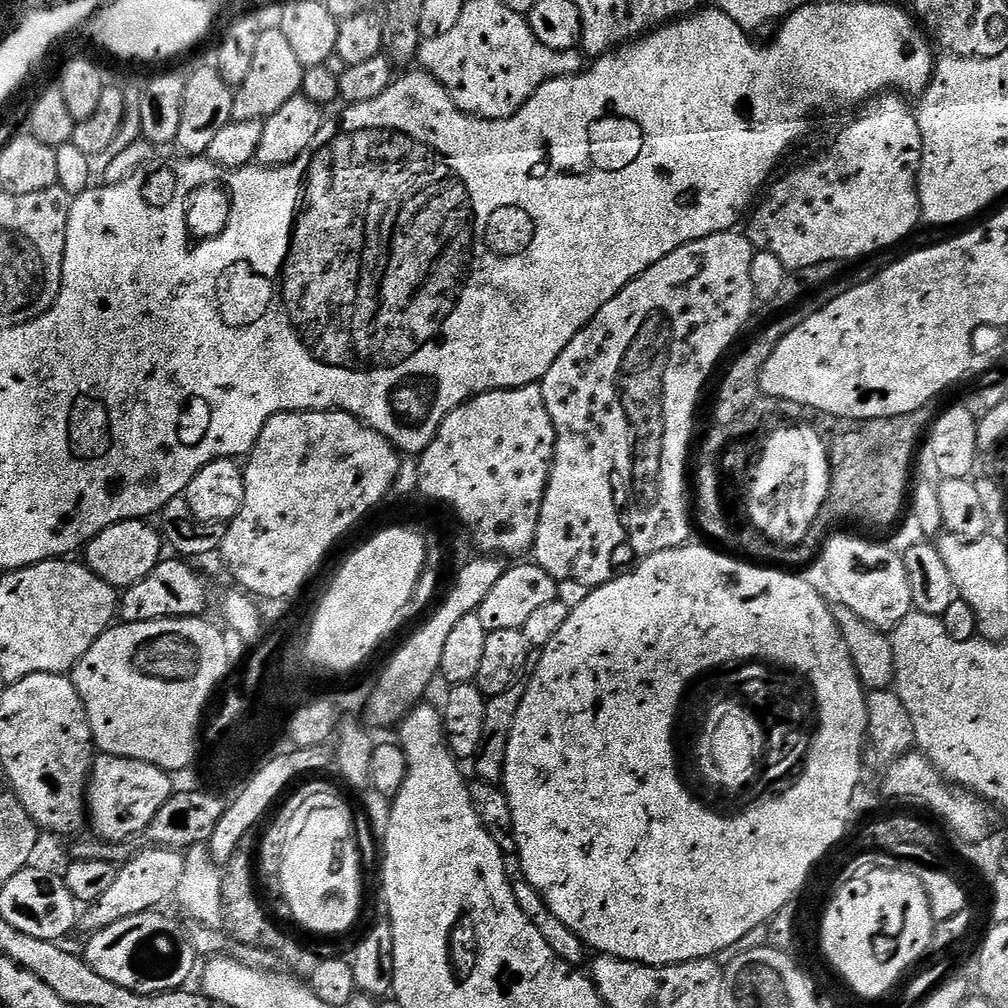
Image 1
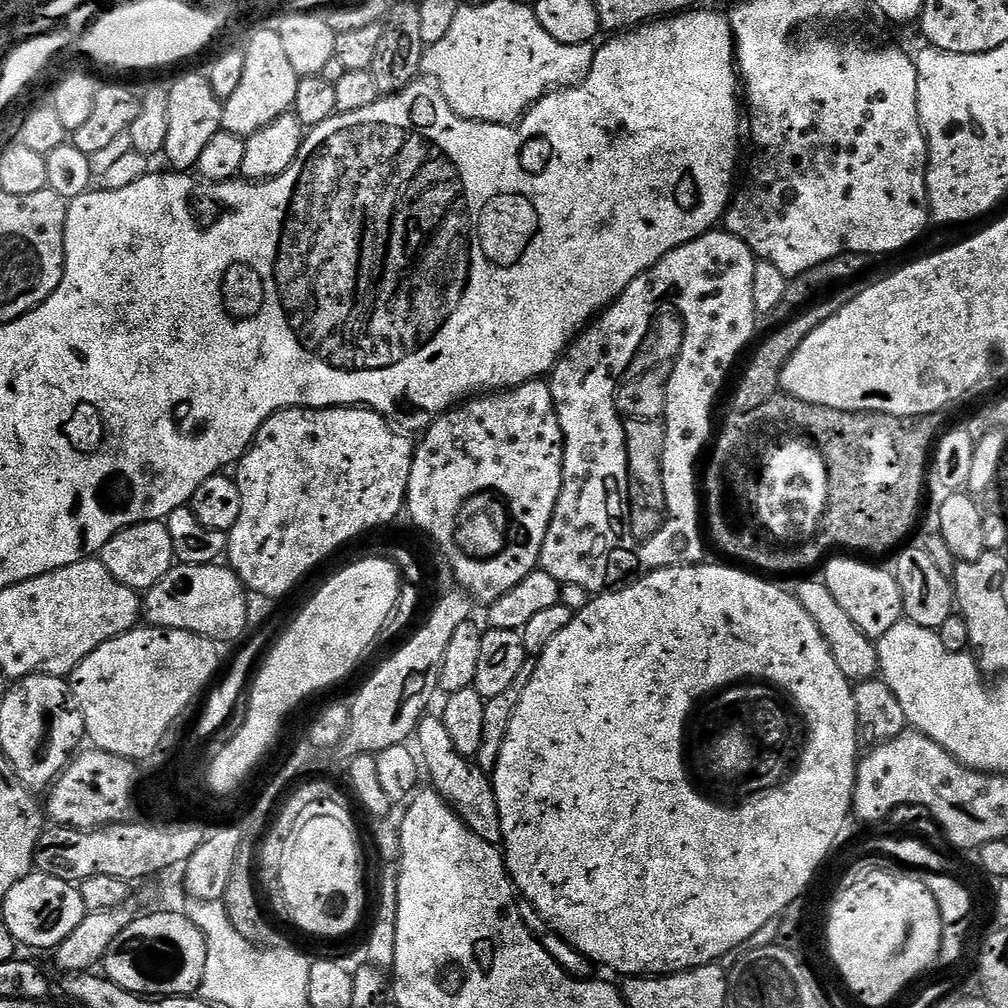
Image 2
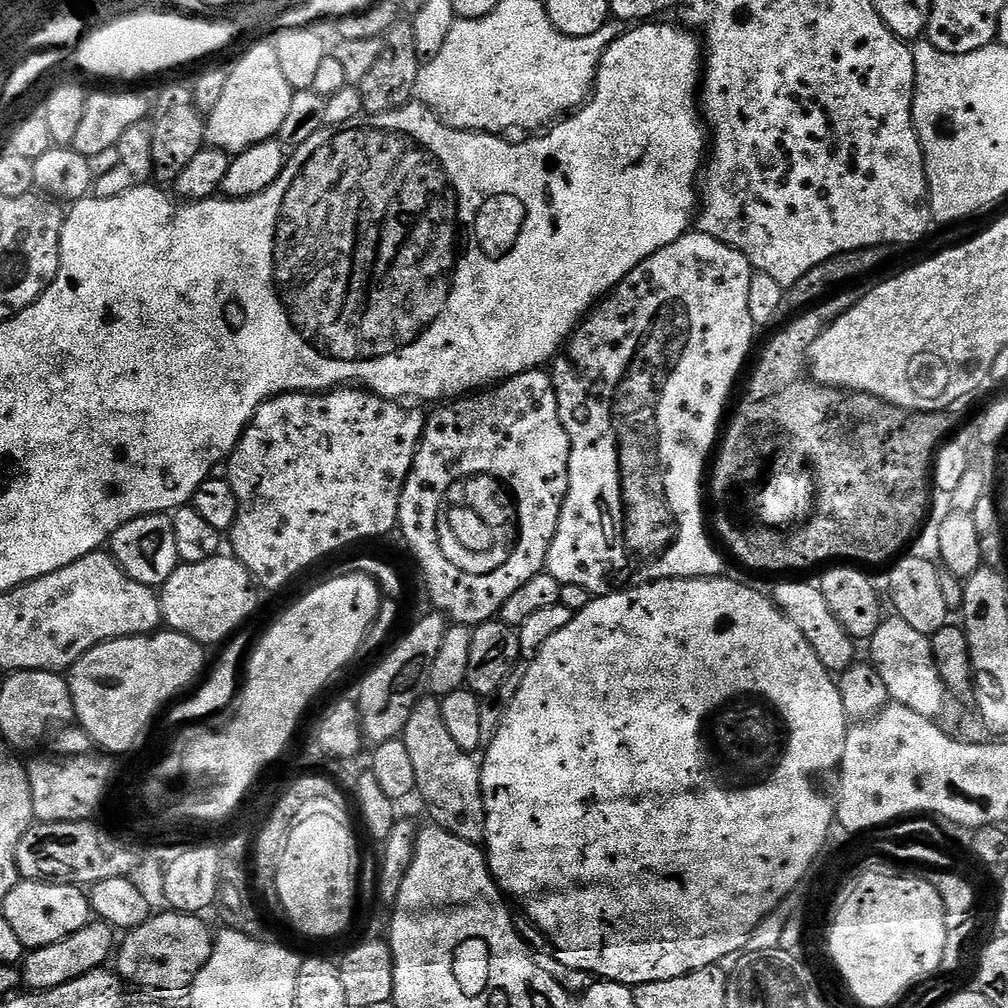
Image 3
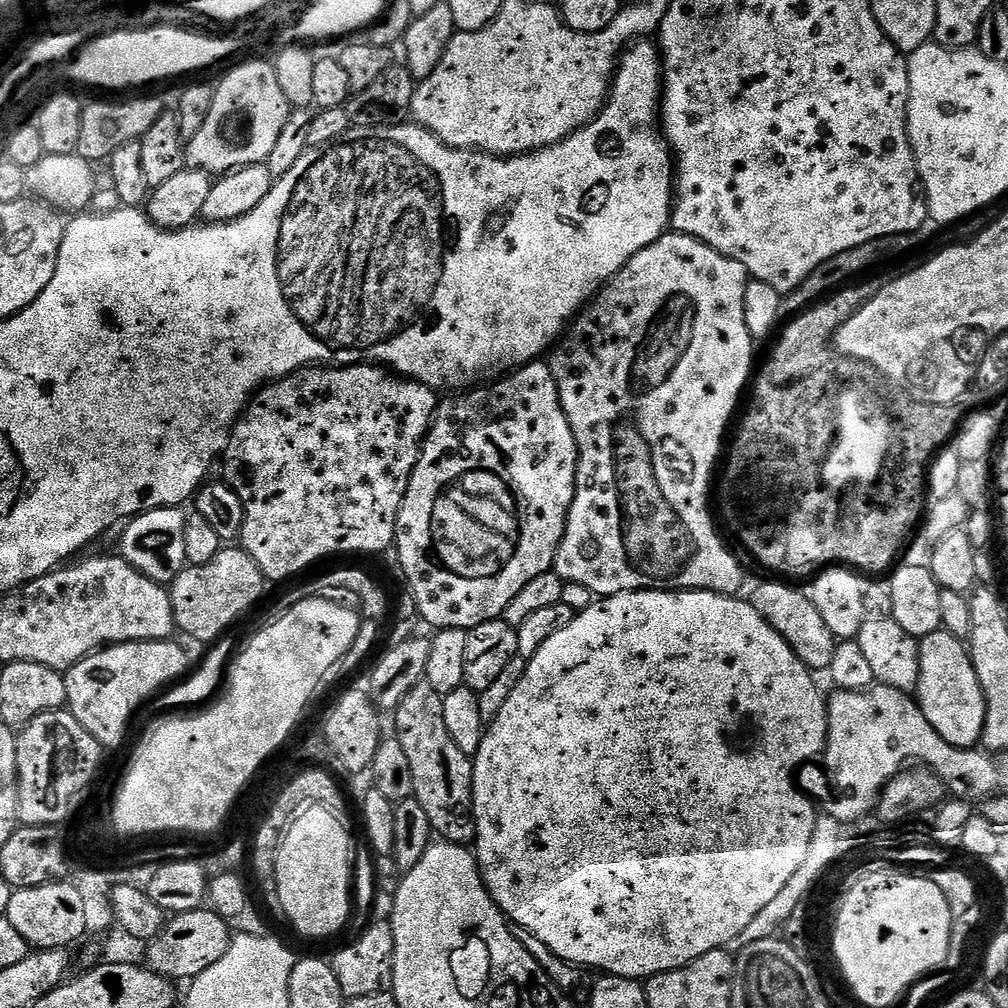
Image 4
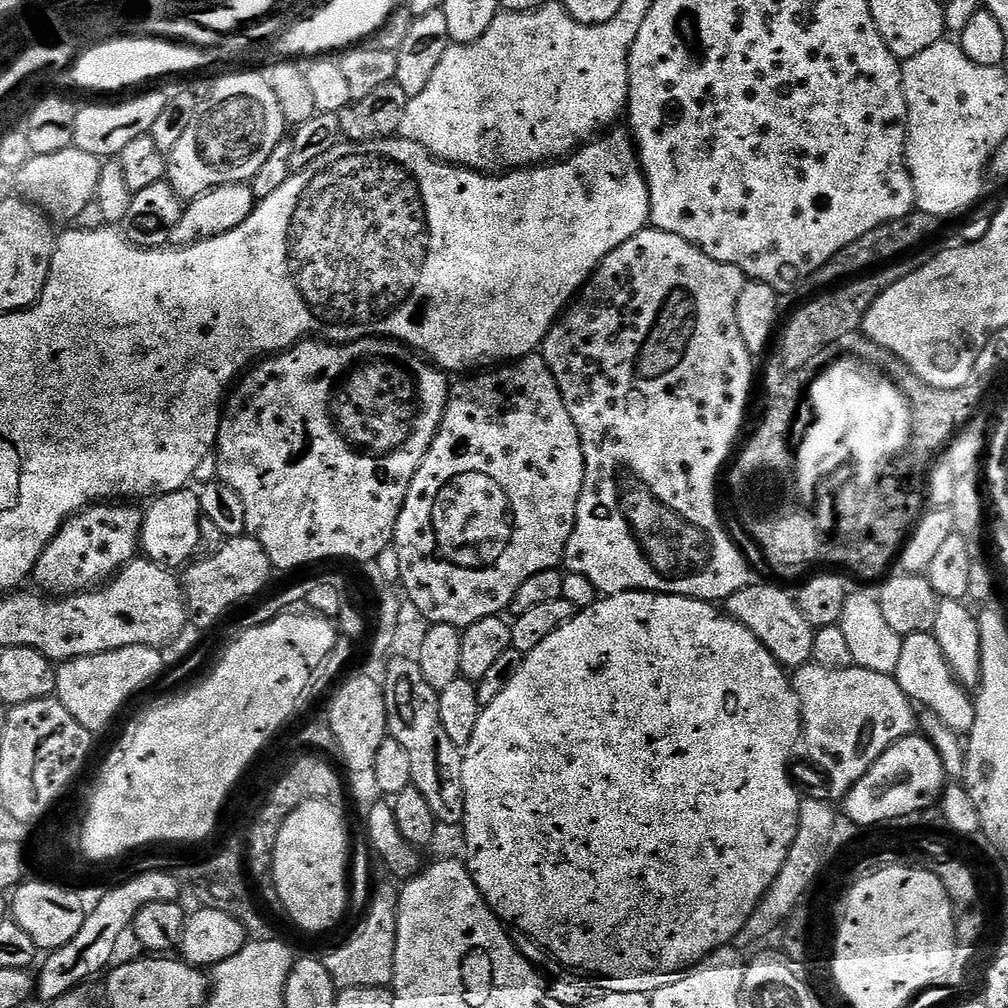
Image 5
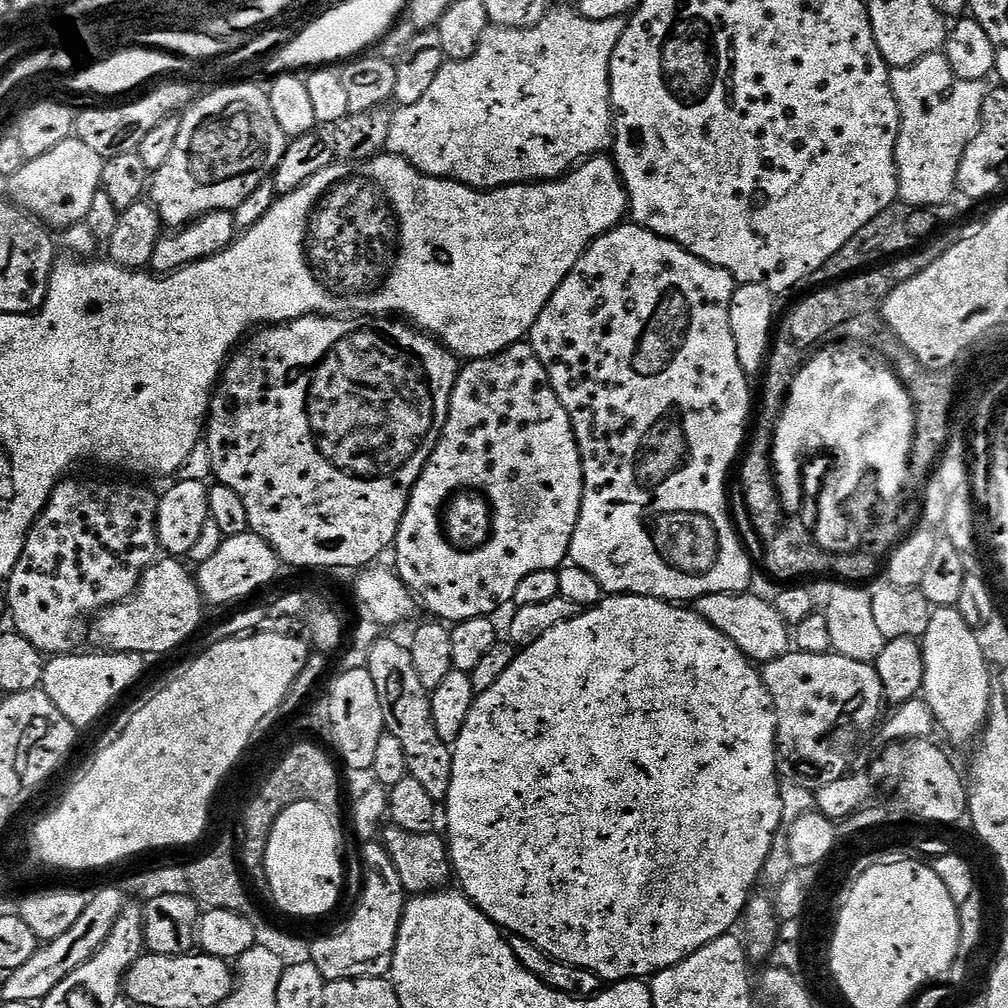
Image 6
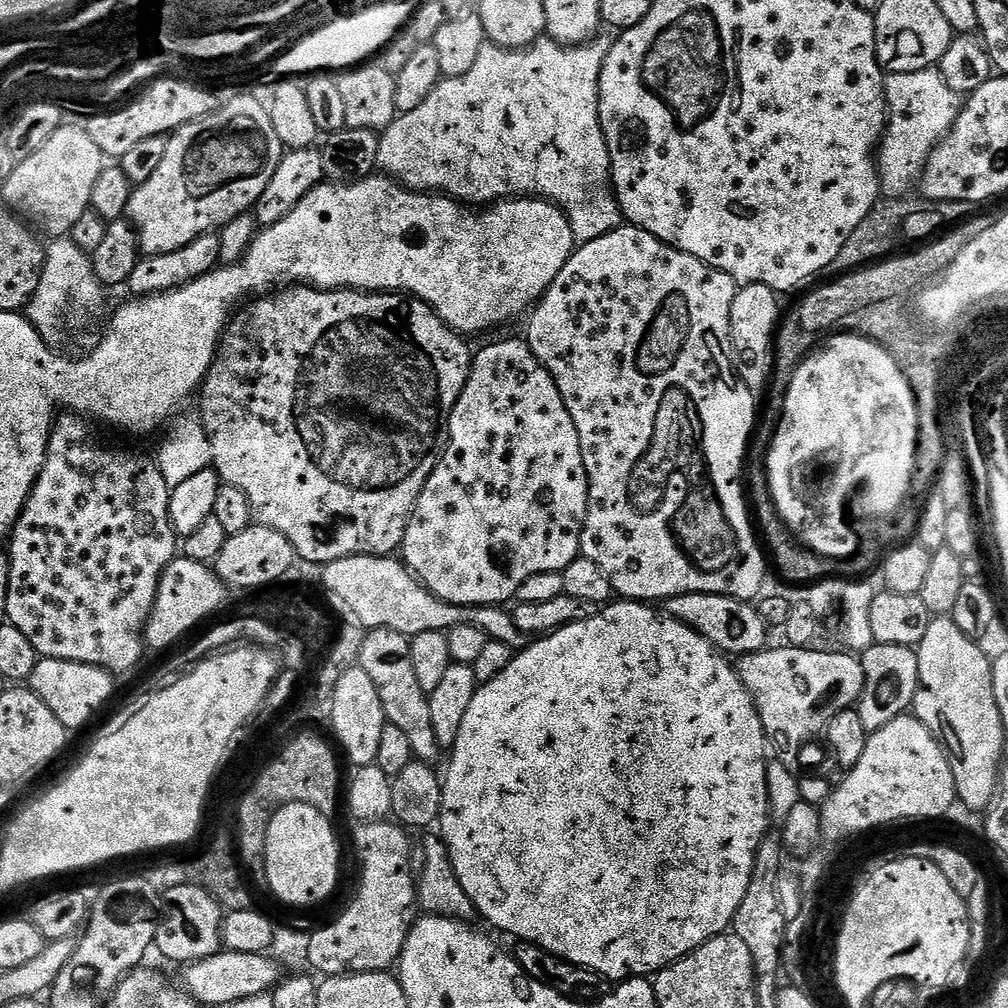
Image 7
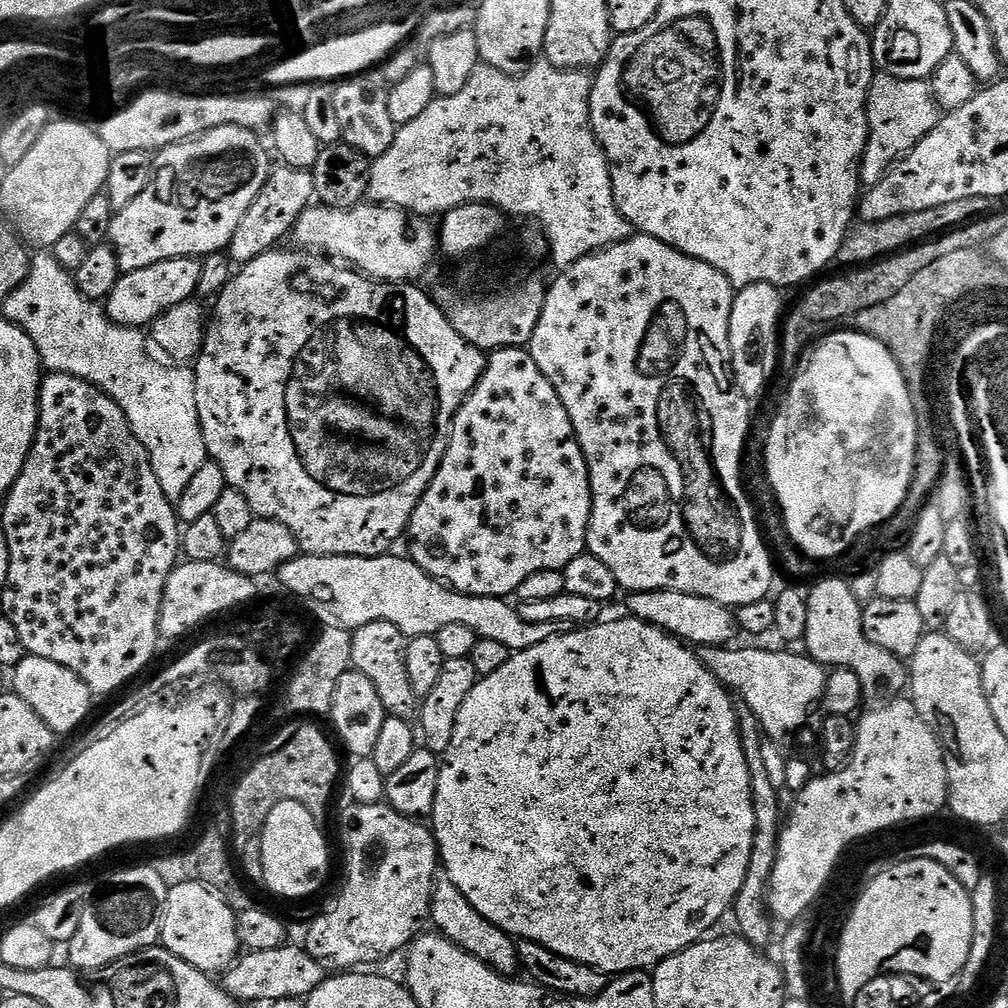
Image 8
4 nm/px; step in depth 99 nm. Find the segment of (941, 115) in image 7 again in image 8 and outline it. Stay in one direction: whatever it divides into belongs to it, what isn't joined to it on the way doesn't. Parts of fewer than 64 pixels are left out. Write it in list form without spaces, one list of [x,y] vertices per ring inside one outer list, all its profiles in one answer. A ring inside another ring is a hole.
[[[876,74],[872,77],[872,89],[868,92],[868,145],[860,178],[865,185],[873,186],[888,175],[888,169],[934,130],[942,115],[928,80],[903,80],[893,76]]]

